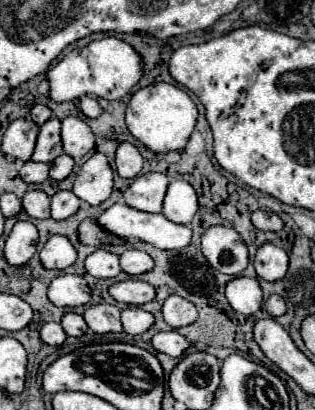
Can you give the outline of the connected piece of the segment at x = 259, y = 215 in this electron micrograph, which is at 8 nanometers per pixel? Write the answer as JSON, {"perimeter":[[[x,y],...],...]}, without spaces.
{"perimeter":[[[254,211],[252,213],[252,225],[260,231],[280,231],[282,219],[270,211]]]}

